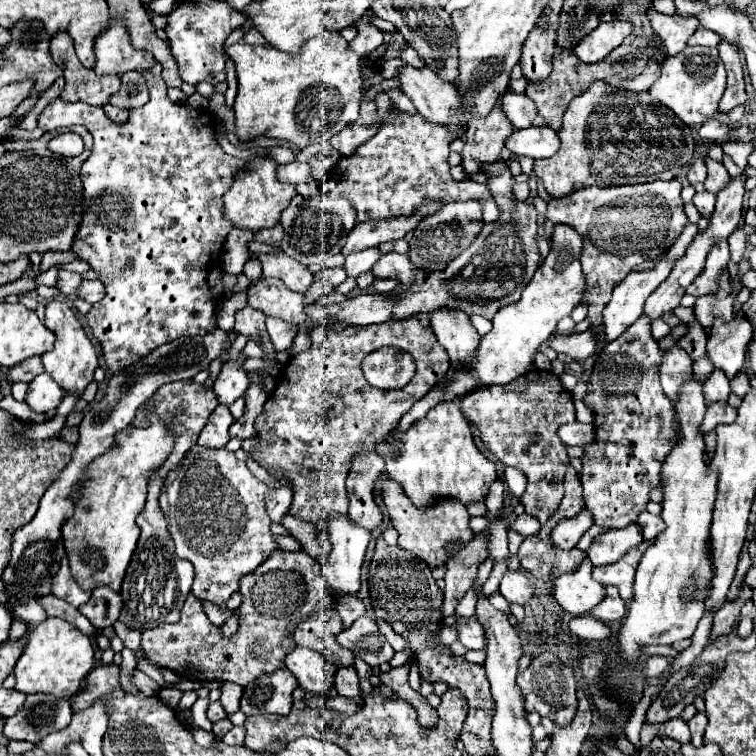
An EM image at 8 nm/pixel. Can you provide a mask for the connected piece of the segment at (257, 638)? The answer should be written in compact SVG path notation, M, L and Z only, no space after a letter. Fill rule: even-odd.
M278 551L272 559L266 559L264 565L252 571L252 575L246 575L240 581L240 591L244 601L236 611L240 617L240 629L236 635L220 635L218 627L206 617L202 603L188 595L178 623L154 627L142 633L146 657L156 665L174 671L182 679L232 681L246 687L262 673L272 673L284 667L286 653L296 647L292 639L296 623L314 611L318 601L330 595L322 563L306 551Z

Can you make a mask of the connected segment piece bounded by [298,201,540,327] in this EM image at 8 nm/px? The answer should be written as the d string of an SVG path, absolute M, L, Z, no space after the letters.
M520 201L516 215L500 213L500 219L496 223L486 223L478 239L462 255L450 261L446 269L432 271L422 285L408 287L402 297L388 299L380 293L362 293L332 307L310 305L308 311L312 311L312 319L298 327L318 327L326 315L332 315L334 319L346 323L372 325L382 323L384 319L392 319L392 315L408 317L418 313L432 313L440 307L458 307L468 315L476 313L486 319L492 319L502 307L520 299L522 289L530 283L532 275L536 273L536 267L540 265L540 251L534 243L536 229L536 209Z

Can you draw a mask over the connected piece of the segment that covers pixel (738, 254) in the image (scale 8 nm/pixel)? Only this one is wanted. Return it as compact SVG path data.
M737 229L728 238L729 249L730 249L730 260L739 264L743 258L745 245L746 245L746 235L742 233L741 229Z

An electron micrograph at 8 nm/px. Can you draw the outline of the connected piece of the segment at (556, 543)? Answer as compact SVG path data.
M580 511L580 515L572 519L562 519L550 533L552 547L572 549L590 525L592 525L592 515L588 515L588 511Z

